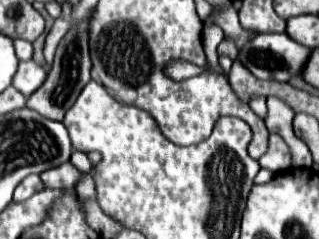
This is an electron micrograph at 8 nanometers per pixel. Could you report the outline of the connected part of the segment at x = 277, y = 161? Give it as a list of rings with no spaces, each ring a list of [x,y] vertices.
[[[270,135],[268,153],[262,155],[258,159],[258,163],[260,163],[260,167],[264,167],[272,173],[280,173],[282,169],[292,167],[292,153],[280,135]]]

